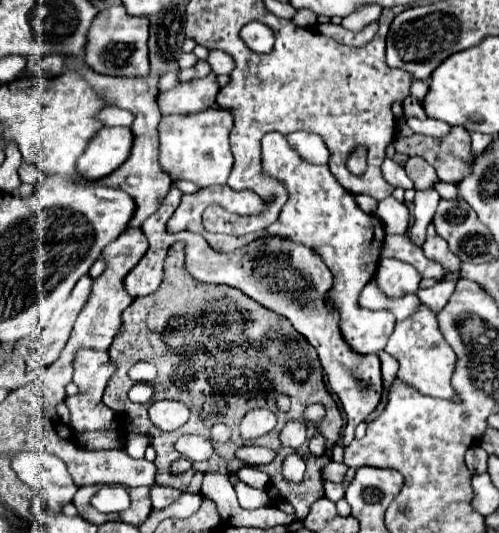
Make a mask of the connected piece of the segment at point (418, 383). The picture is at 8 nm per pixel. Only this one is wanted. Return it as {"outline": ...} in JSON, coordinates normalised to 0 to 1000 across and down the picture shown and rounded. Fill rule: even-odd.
{"outline":[[[844,574],[824,597],[796,604],[792,623],[784,627],[770,657],[800,679],[796,707],[816,724],[868,747],[900,750],[912,743],[912,732],[904,724],[904,705],[912,698],[916,664],[904,657],[888,627],[880,623],[876,589],[856,582],[856,574]]]}

